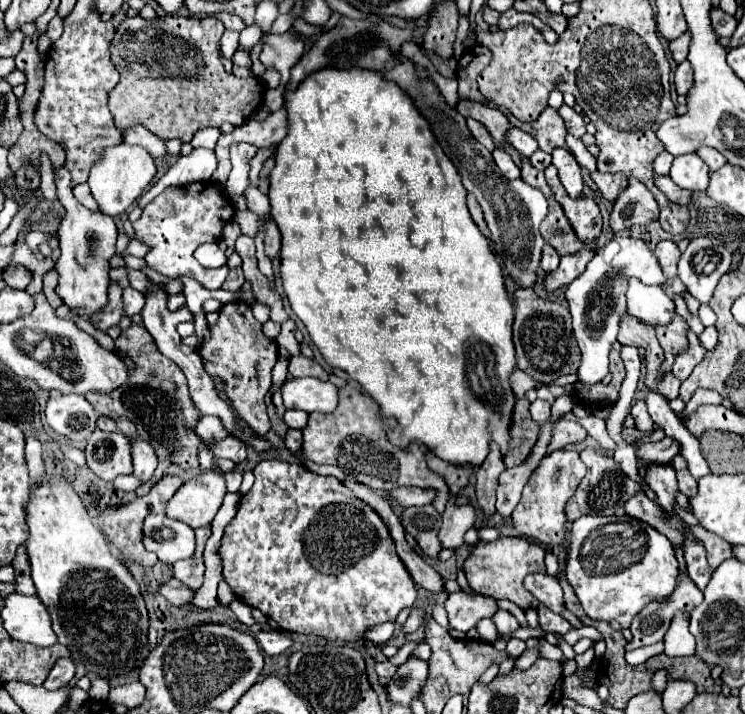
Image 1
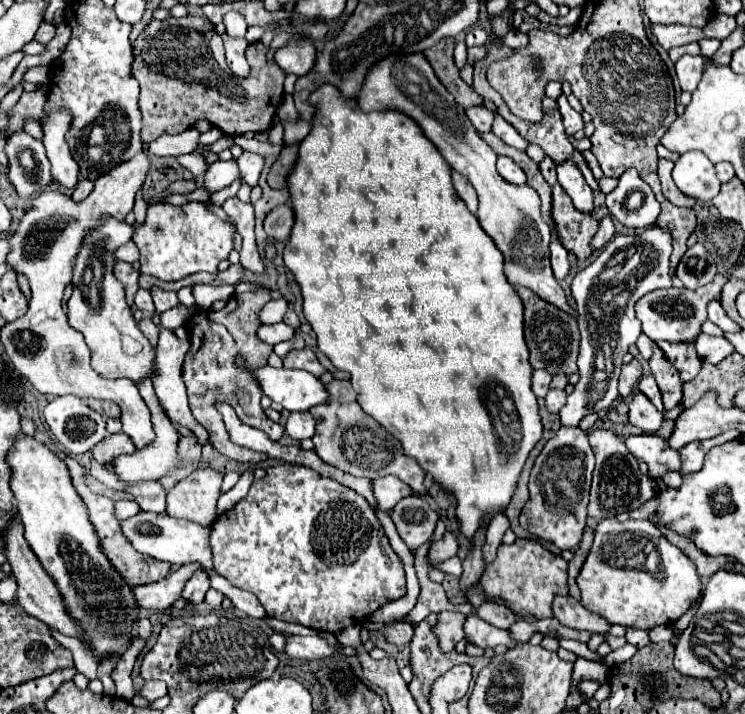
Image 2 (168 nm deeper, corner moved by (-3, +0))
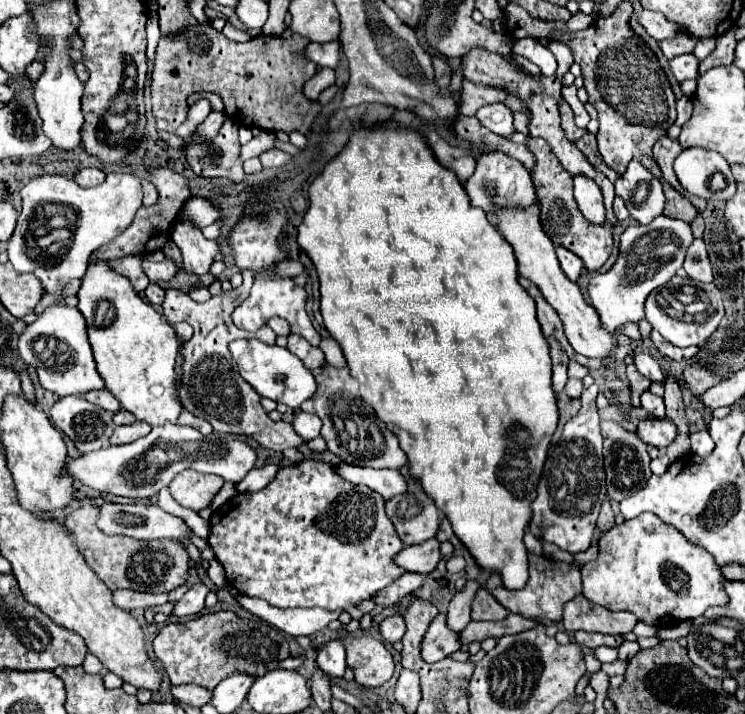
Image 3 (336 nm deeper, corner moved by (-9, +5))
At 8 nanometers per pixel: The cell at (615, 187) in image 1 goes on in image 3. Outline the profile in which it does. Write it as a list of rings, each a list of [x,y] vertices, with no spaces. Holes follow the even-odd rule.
[[[584,133],[578,141],[574,141],[574,145],[584,153],[584,157],[598,169],[598,171],[602,171],[610,181],[616,181],[620,175],[616,173],[616,171],[612,171],[604,161],[602,161],[602,157],[600,157],[600,153],[598,153],[598,149],[596,149],[596,135],[594,133]]]

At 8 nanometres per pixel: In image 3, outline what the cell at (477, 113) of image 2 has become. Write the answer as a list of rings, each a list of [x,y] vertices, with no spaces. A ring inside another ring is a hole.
[[[464,79],[460,89],[460,113],[474,115],[482,105],[500,103],[506,99],[506,89],[494,89],[492,85],[482,85]]]

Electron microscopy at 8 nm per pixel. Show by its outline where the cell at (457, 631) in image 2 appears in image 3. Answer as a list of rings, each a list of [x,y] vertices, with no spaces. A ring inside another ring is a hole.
[[[444,613],[436,615],[422,639],[422,649],[420,649],[422,657],[426,659],[426,663],[434,663],[434,661],[448,657],[450,653],[454,653],[458,649],[460,649],[458,633],[448,629]]]

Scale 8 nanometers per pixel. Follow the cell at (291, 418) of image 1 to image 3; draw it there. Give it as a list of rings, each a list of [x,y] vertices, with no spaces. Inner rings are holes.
[[[300,413],[296,419],[294,419],[294,431],[302,437],[302,439],[306,439],[306,441],[310,441],[310,439],[314,439],[314,437],[318,437],[320,435],[320,427],[322,427],[322,421],[316,417],[316,415],[310,415],[310,413]]]

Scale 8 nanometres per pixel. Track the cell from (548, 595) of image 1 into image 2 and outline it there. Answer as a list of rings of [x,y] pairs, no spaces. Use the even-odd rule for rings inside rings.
[[[556,596],[552,602],[554,616],[560,620],[560,624],[578,628],[578,630],[590,630],[604,634],[610,628],[610,622],[606,622],[602,616],[588,612],[580,602],[576,602],[572,596]]]

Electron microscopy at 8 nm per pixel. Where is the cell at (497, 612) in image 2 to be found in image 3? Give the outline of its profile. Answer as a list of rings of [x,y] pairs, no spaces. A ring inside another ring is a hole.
[[[484,587],[476,591],[472,601],[472,621],[502,621],[510,611],[506,611]]]

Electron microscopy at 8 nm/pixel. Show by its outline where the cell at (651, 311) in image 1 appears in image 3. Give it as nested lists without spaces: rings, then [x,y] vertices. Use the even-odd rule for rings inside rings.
[[[708,283],[706,287],[700,289],[702,289],[702,305],[700,301],[694,301],[694,305],[686,305],[684,313],[676,313],[672,307],[662,307],[658,303],[656,293],[650,293],[650,297],[646,299],[646,319],[666,341],[670,341],[676,347],[690,347],[690,345],[702,347],[708,341],[708,337],[716,331],[720,319],[724,317],[724,305],[718,287],[714,283]]]

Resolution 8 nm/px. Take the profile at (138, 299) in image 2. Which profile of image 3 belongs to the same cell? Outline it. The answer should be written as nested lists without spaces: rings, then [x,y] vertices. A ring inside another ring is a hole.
[[[154,283],[146,287],[144,295],[152,305],[162,305],[162,301],[164,301],[164,289],[160,285],[154,285]]]

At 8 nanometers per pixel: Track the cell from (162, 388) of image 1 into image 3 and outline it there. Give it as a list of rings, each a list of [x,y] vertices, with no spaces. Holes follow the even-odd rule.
[[[100,389],[100,391],[90,391],[88,395],[90,395],[88,399],[90,399],[92,403],[100,405],[102,409],[106,409],[106,411],[110,411],[110,413],[116,413],[116,411],[118,411],[118,401],[116,401],[116,397],[114,397],[112,393],[108,393],[106,389]]]

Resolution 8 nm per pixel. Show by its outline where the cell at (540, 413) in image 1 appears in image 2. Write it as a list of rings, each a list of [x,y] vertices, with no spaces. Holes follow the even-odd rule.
[[[550,390],[544,400],[546,400],[546,408],[556,414],[566,402],[566,392],[564,390]]]

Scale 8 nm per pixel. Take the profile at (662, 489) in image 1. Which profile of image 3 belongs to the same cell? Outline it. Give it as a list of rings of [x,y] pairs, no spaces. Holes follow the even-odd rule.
[[[642,419],[636,433],[646,445],[666,449],[676,437],[676,425],[666,419]]]

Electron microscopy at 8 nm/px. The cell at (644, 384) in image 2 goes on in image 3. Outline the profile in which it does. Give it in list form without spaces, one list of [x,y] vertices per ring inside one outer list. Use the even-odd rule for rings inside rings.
[[[634,351],[634,365],[638,367],[638,371],[642,373],[642,375],[646,375],[648,379],[652,379],[652,381],[662,381],[664,379],[664,375],[662,375],[662,371],[660,371],[660,365],[656,363],[656,359],[652,359],[648,353],[642,353],[642,351]]]

